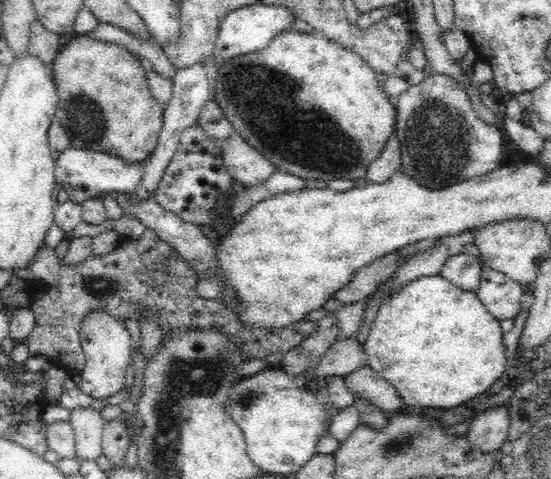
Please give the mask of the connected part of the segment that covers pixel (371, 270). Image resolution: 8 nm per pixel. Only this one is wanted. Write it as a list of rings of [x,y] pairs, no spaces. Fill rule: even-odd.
[[[393,252],[388,253],[385,257],[373,260],[369,265],[358,269],[344,286],[331,294],[331,297],[344,305],[364,301],[380,281],[392,276],[402,264],[404,262],[396,261]]]

